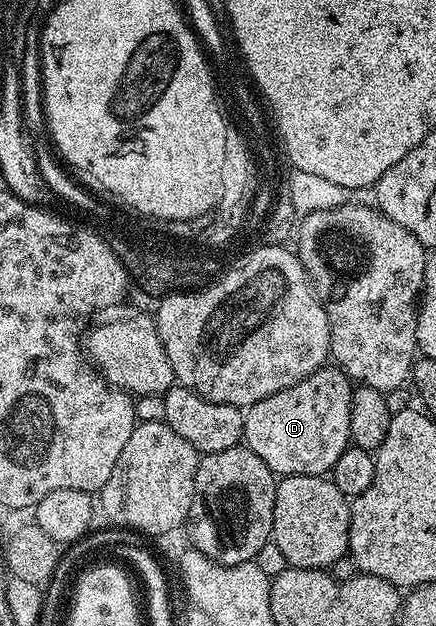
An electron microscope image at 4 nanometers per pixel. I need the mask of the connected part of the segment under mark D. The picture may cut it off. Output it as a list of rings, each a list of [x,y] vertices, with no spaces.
[[[324,367],[269,399],[261,399],[246,410],[243,441],[276,475],[318,477],[330,474],[349,447],[349,407],[352,382],[338,367]]]

